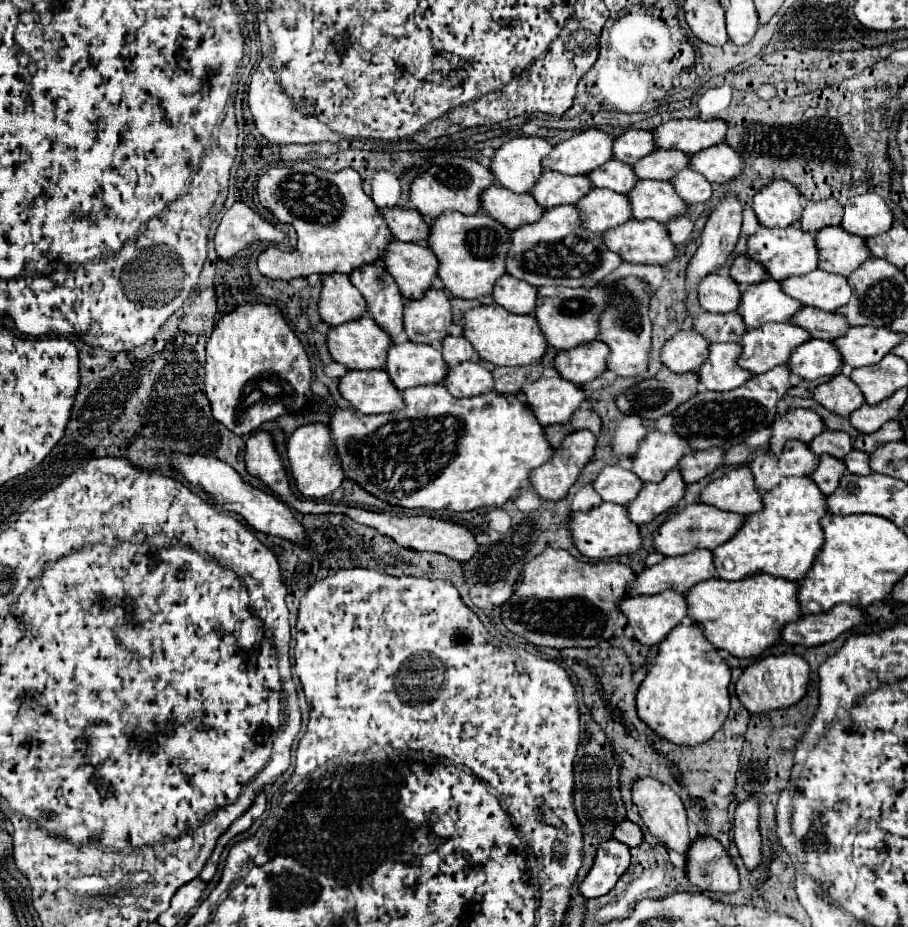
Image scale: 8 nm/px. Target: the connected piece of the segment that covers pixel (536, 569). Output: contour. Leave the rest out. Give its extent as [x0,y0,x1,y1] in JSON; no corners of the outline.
[501,548,635,648]

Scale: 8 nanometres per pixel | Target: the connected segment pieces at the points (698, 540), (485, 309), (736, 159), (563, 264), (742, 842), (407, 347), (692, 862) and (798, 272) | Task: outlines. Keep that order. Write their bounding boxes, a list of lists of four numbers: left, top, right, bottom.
[[653,504,745,556],[463,306,547,366],[691,144,743,184],[507,206,623,288],[733,798,763,872],[387,344,447,390],[687,838,739,894],[747,224,819,280]]

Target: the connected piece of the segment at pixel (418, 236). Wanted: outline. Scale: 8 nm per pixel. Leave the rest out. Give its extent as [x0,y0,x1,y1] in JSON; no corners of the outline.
[381,208,431,242]

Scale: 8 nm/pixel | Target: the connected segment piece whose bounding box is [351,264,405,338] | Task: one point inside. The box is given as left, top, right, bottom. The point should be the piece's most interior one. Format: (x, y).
(384, 299)

